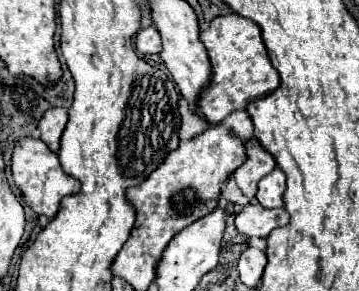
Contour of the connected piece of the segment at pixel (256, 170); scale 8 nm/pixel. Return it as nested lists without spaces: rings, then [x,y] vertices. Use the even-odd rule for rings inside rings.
[[[253,137],[245,143],[245,151],[247,151],[247,159],[233,173],[233,177],[239,185],[239,189],[243,191],[243,195],[253,199],[257,193],[257,183],[261,181],[261,177],[265,177],[267,173],[271,173],[275,169],[275,161],[265,149],[259,147],[259,143]]]

